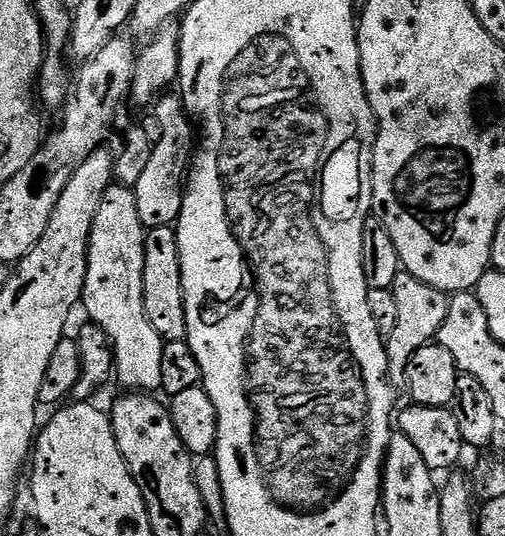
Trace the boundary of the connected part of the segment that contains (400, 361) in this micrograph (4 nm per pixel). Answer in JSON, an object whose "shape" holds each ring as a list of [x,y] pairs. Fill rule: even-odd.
{"shape":[[[404,272],[395,276],[392,292],[397,306],[397,326],[386,341],[385,351],[389,361],[389,383],[394,388],[401,388],[405,386],[407,364],[411,356],[415,356],[419,348],[430,345],[436,339],[439,328],[443,328],[443,320],[447,320],[450,295]]]}

